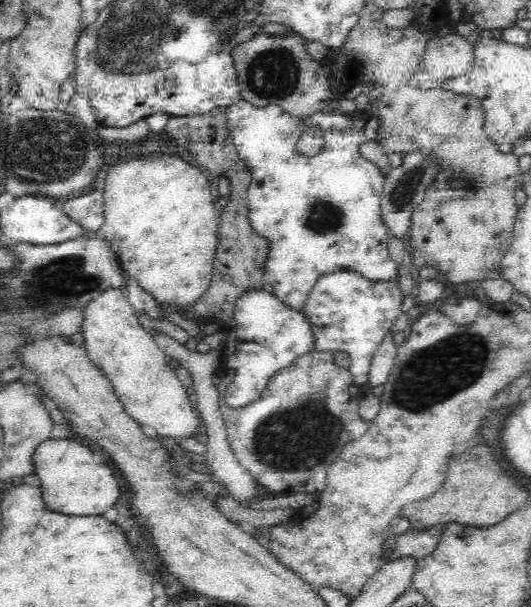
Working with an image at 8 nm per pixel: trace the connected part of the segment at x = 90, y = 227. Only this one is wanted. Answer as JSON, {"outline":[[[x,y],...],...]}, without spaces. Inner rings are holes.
{"outline":[[[97,187],[91,194],[84,194],[59,204],[72,221],[77,222],[88,233],[99,233],[103,224],[103,193]]]}

